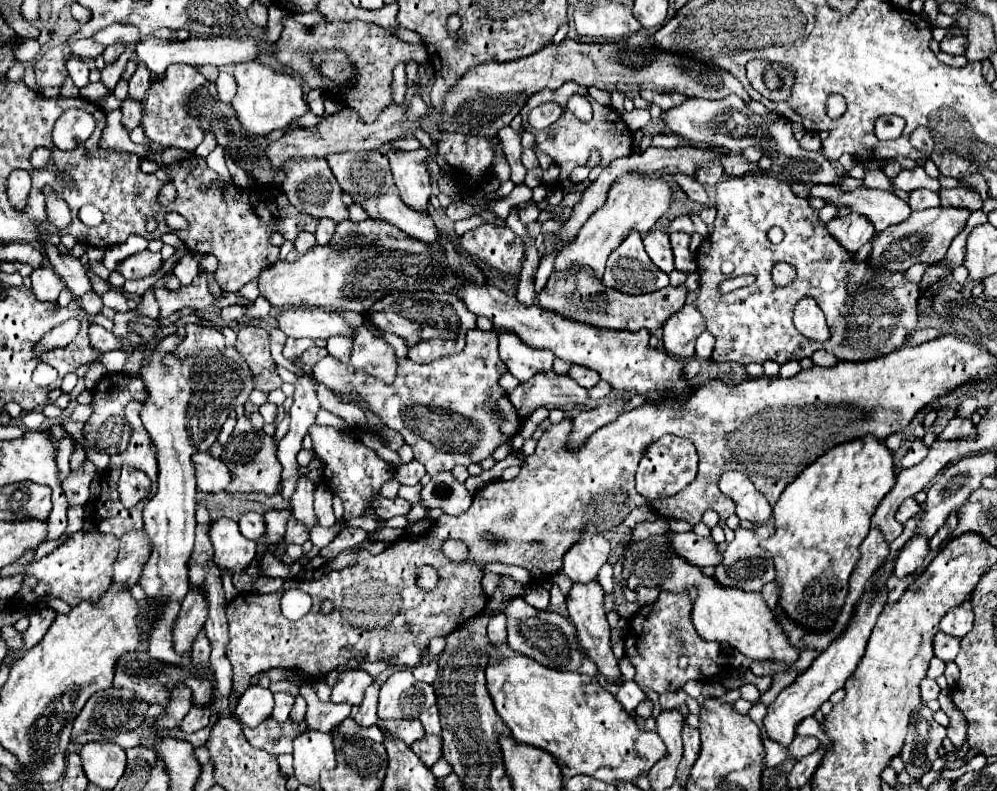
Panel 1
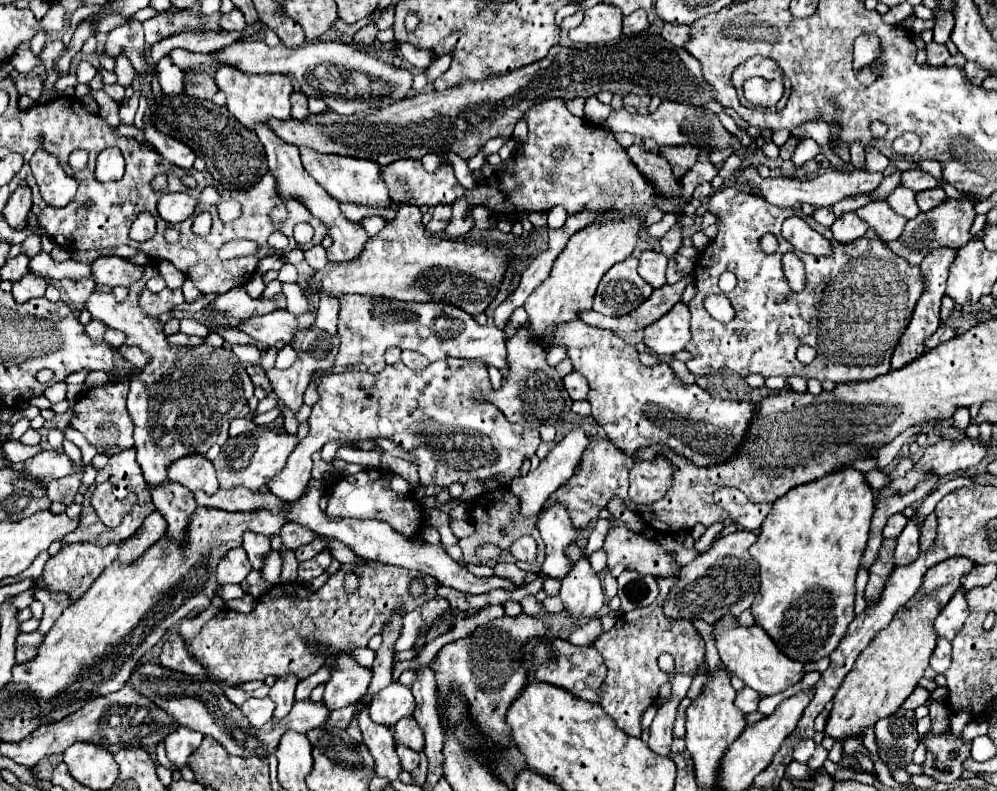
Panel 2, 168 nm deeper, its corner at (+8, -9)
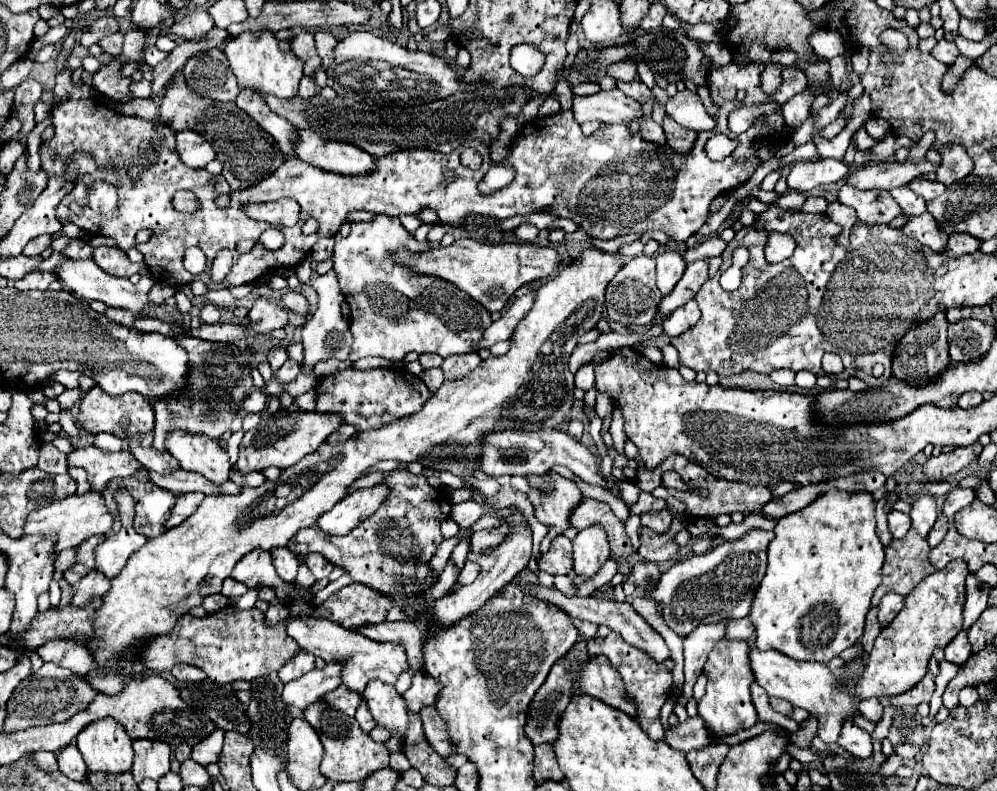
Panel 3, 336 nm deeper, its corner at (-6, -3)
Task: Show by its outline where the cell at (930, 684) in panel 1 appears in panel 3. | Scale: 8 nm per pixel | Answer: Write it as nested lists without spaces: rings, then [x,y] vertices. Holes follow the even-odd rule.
[[[927,673],[927,675],[917,683],[915,689],[905,691],[903,695],[895,695],[895,699],[889,699],[889,703],[895,705],[895,707],[903,707],[903,705],[913,705],[913,707],[917,707],[917,705],[923,703],[923,701],[929,703],[933,691],[935,691],[935,677],[933,677],[931,673]]]

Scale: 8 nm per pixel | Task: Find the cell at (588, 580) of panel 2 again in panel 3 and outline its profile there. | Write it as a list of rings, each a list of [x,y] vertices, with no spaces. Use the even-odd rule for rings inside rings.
[[[599,525],[581,529],[573,539],[573,561],[577,575],[593,577],[597,569],[609,559],[609,555],[609,541],[603,527]]]

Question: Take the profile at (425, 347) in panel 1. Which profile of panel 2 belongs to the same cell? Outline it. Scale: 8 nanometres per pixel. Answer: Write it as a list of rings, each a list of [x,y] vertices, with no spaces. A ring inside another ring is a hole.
[[[403,351],[401,353],[401,361],[409,367],[409,369],[425,369],[425,365],[429,365],[429,361],[427,361],[427,357],[423,357],[421,353],[417,353],[417,351]]]

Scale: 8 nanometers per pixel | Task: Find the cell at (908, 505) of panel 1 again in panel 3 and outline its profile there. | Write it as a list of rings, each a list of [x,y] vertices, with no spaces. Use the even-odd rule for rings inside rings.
[[[891,511],[887,521],[889,521],[889,531],[891,531],[893,539],[901,539],[901,537],[905,537],[907,531],[911,529],[911,519],[907,517],[907,513]]]

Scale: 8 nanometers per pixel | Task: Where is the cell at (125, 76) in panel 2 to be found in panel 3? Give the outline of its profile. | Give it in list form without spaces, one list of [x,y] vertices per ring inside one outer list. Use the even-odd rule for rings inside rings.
[[[129,29],[125,33],[125,41],[123,41],[123,55],[129,61],[143,61],[143,49],[145,49],[145,35],[143,35],[143,31]]]

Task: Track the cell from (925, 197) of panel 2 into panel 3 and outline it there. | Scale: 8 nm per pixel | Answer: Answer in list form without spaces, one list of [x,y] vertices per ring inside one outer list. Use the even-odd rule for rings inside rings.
[[[915,179],[909,183],[911,191],[915,191],[917,195],[921,195],[925,201],[931,201],[935,197],[939,197],[945,191],[945,185],[939,181],[927,181],[927,179]]]

